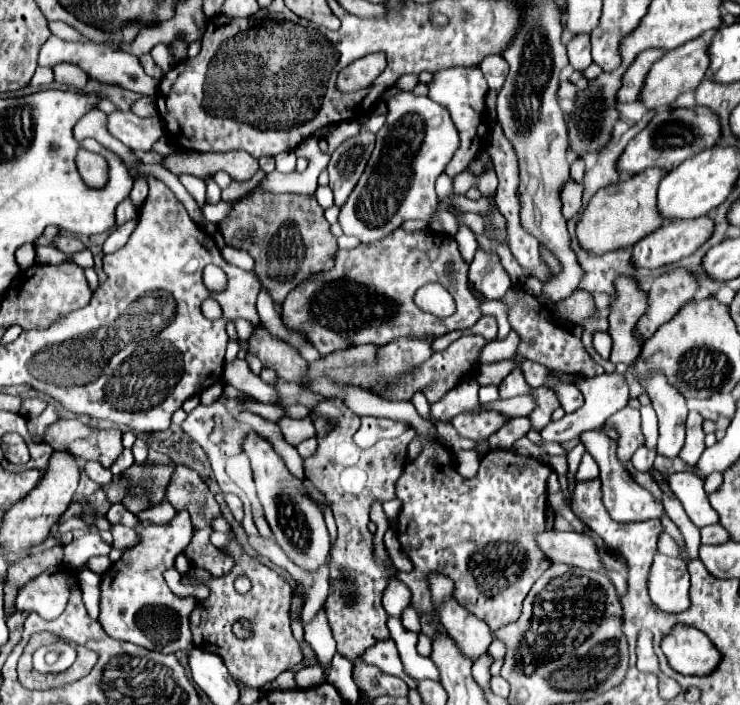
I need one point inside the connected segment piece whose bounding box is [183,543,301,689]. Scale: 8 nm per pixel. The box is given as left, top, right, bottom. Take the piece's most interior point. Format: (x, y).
(272, 649)

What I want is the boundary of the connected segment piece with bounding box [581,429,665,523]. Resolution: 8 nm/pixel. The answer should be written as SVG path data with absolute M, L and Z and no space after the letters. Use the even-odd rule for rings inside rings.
M585 431L581 433L581 441L585 443L587 451L593 455L593 459L597 461L599 469L601 469L601 491L603 491L603 505L605 509L611 513L613 521L647 521L647 519L661 519L665 515L665 507L661 501L657 501L653 497L651 491L647 491L645 487L641 487L639 483L635 483L635 479L629 475L629 471L623 467L623 463L617 459L615 455L615 441L609 439L603 431Z

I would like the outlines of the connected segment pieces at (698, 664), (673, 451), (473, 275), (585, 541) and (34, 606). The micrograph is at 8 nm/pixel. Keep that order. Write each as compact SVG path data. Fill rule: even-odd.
M675 625L661 641L669 665L683 675L707 675L721 659L715 645L691 625Z
M663 375L643 379L641 385L647 389L653 401L653 409L659 417L657 453L667 459L677 459L685 445L685 421L687 421L685 397L675 387L671 387Z
M481 249L475 253L473 263L469 265L469 283L473 283L473 289L485 299L501 299L511 287L511 279L499 263L499 257Z
M555 529L541 531L537 533L537 545L553 563L565 563L589 571L605 571L595 543L579 533Z
M51 567L17 591L15 605L19 611L37 611L43 619L55 619L63 613L69 599L69 581L65 569Z

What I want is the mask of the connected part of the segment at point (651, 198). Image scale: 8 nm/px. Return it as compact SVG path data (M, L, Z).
M645 169L645 173L637 173L625 181L599 189L591 197L585 211L579 215L575 227L579 245L591 255L605 255L617 249L633 247L639 239L659 229L663 219L657 211L657 187L663 175L663 169Z

